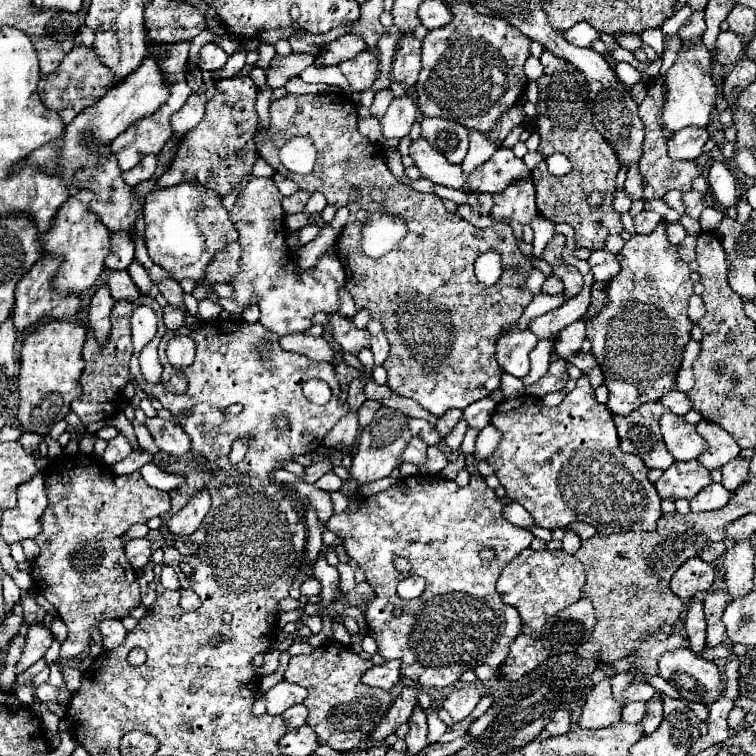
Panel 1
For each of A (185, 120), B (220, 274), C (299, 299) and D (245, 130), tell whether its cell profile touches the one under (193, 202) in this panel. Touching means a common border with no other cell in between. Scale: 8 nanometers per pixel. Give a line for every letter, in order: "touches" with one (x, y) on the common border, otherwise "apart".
A: apart
B: touches (214, 255)
C: touches (234, 225)
D: touches (194, 182)

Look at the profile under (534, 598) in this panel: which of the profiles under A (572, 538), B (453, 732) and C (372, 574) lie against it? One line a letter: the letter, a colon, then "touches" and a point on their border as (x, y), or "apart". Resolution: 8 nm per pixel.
A: touches (567, 552)
B: apart
C: touches (500, 593)

